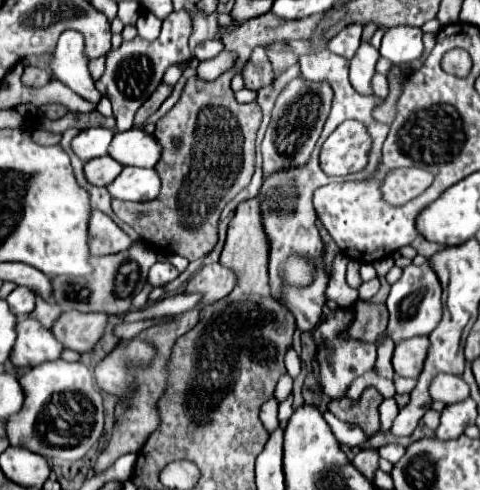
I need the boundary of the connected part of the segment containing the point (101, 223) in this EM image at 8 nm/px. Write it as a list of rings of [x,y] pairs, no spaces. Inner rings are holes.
[[[92,210],[90,216],[90,254],[92,256],[106,256],[126,252],[130,248],[132,238],[116,226],[116,222],[102,214],[100,210]]]

